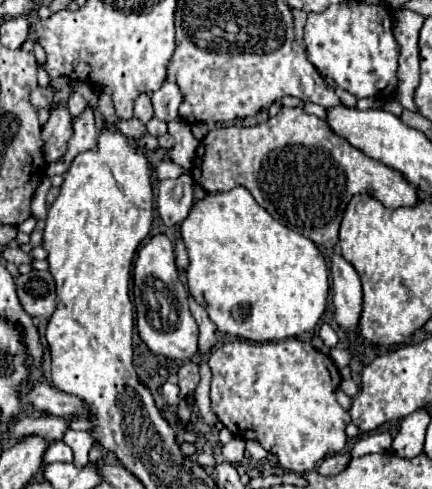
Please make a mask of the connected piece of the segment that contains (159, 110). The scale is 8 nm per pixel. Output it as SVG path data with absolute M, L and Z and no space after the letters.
M164 82L160 90L150 94L152 108L154 108L154 118L172 122L178 118L178 106L182 102L182 92L174 82Z

